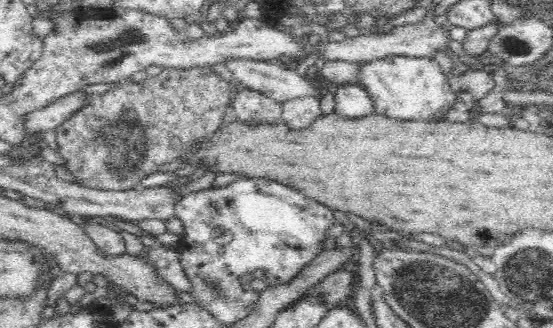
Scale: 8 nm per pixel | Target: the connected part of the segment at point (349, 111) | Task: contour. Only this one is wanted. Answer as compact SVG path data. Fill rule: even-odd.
M354 81L352 84L334 86L336 113L344 116L361 117L376 113L374 99L364 83Z

